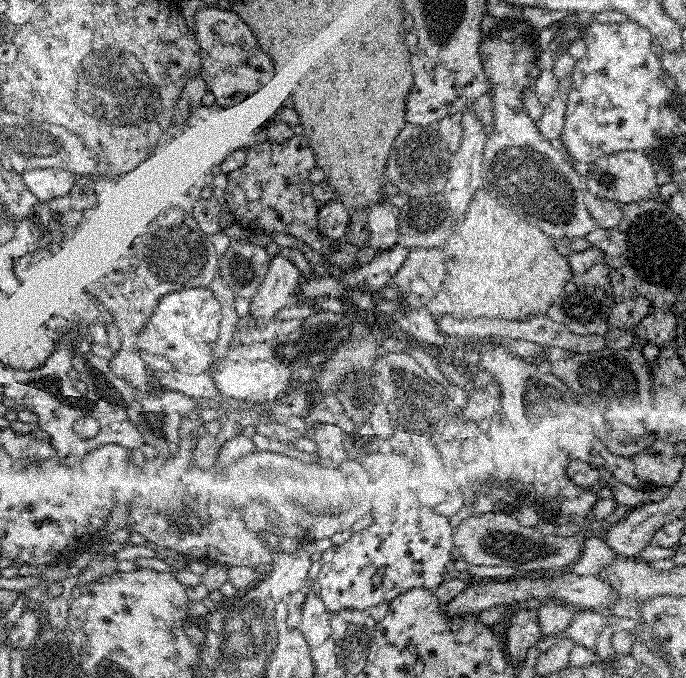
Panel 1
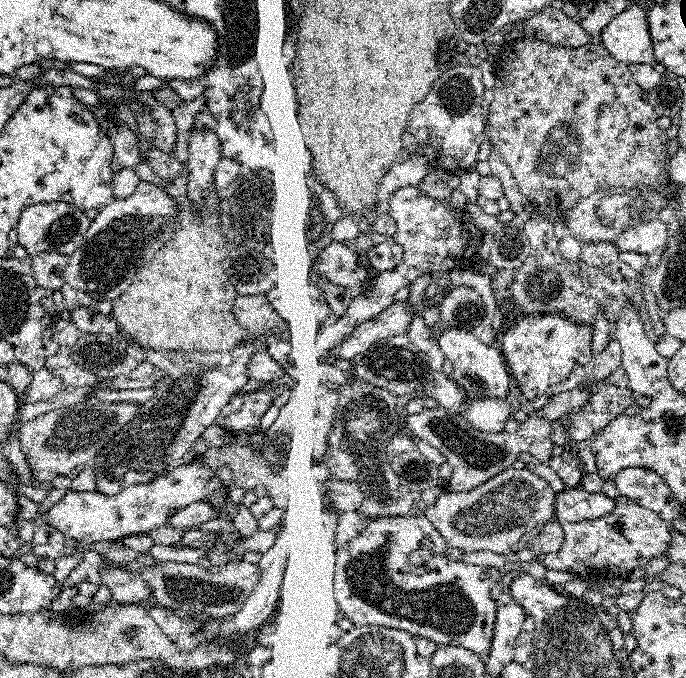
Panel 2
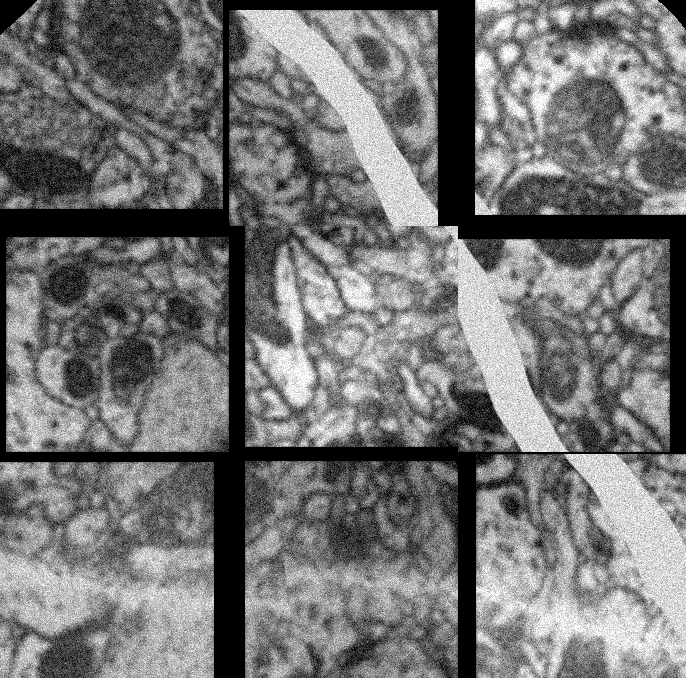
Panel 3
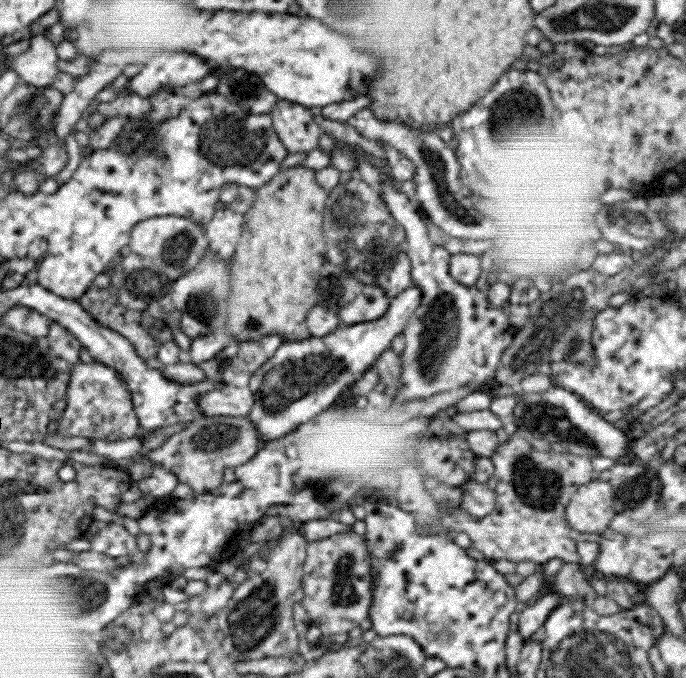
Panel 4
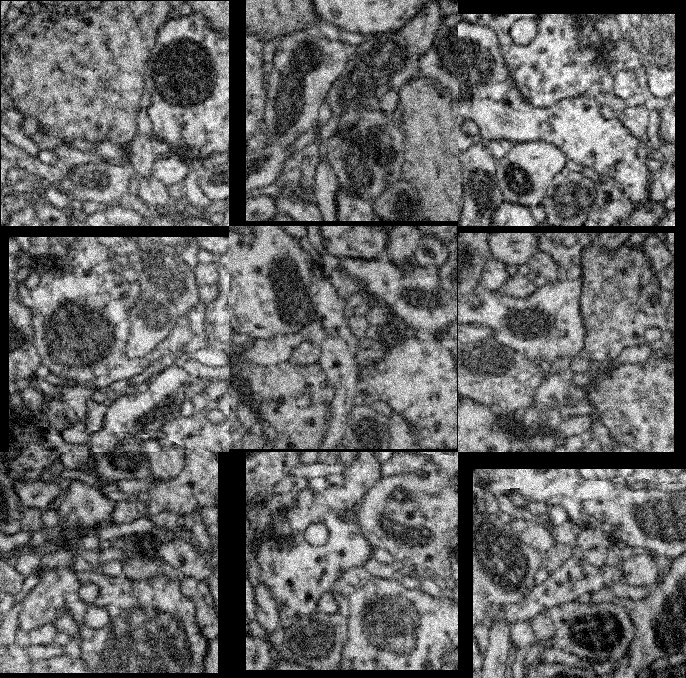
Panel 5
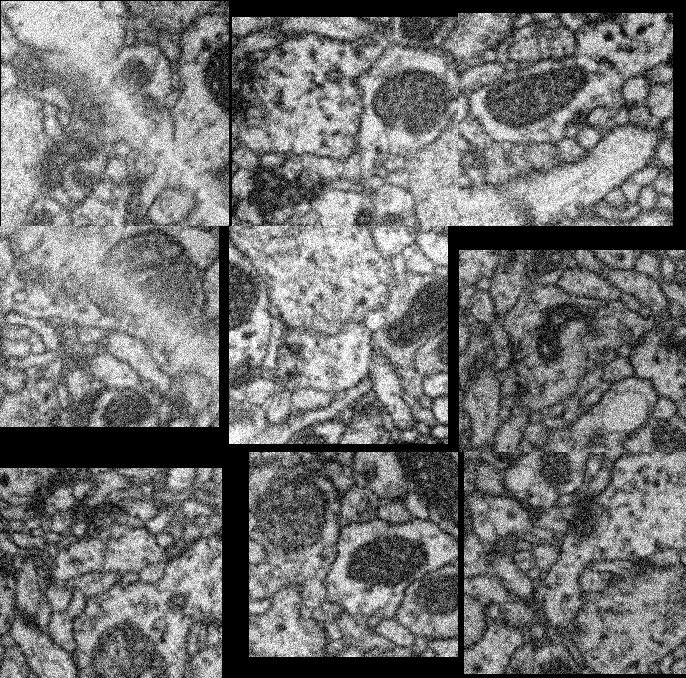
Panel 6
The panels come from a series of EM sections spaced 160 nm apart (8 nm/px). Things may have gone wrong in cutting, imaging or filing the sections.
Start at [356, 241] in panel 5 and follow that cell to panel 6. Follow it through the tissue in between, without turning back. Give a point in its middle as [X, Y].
[555, 465]

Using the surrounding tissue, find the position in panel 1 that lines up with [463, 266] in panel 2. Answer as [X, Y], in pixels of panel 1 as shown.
[254, 228]

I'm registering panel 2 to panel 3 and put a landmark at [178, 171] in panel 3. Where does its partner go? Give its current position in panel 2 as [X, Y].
[40, 443]

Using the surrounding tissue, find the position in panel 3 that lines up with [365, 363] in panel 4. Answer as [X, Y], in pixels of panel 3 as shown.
[305, 370]

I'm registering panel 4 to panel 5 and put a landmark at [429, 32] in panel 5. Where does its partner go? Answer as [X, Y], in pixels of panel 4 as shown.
[287, 110]

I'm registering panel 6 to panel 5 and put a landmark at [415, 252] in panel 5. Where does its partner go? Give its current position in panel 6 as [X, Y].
[481, 501]

